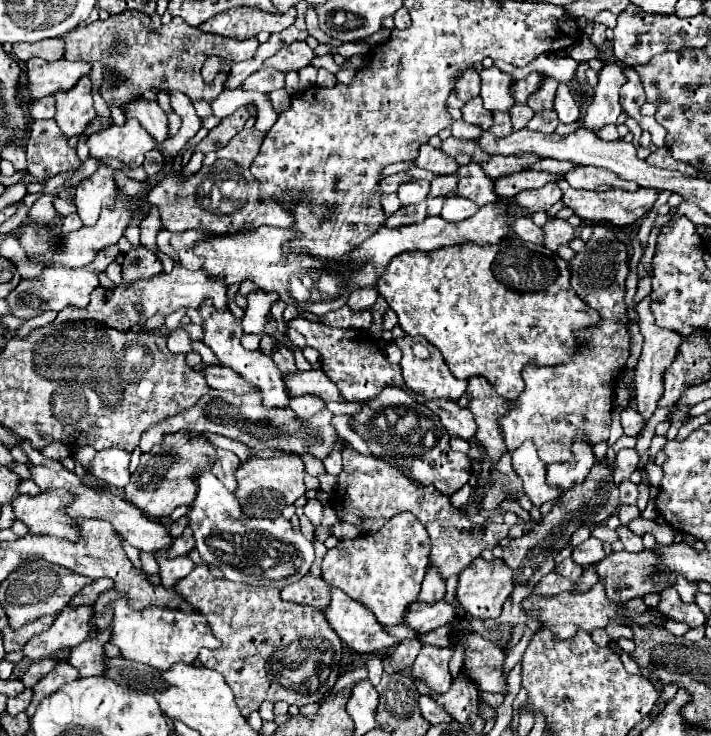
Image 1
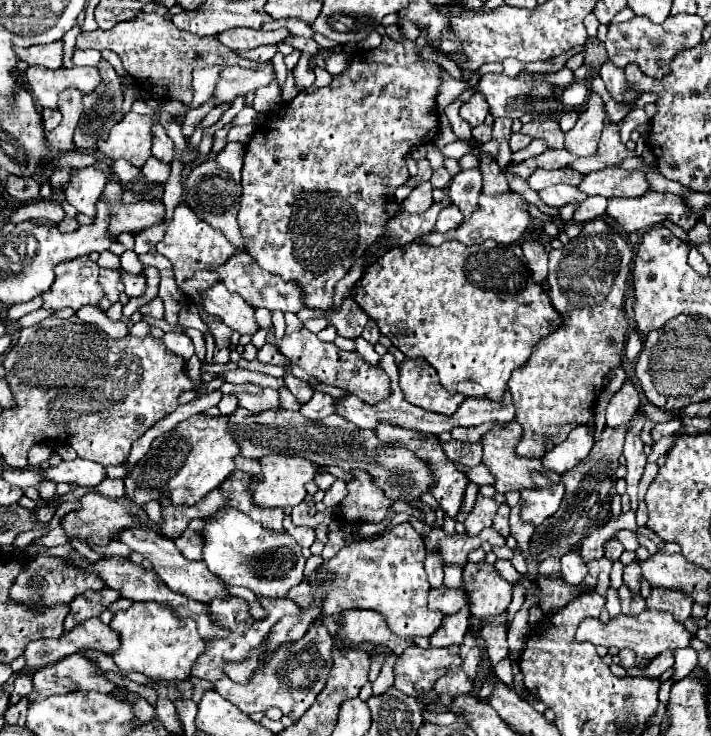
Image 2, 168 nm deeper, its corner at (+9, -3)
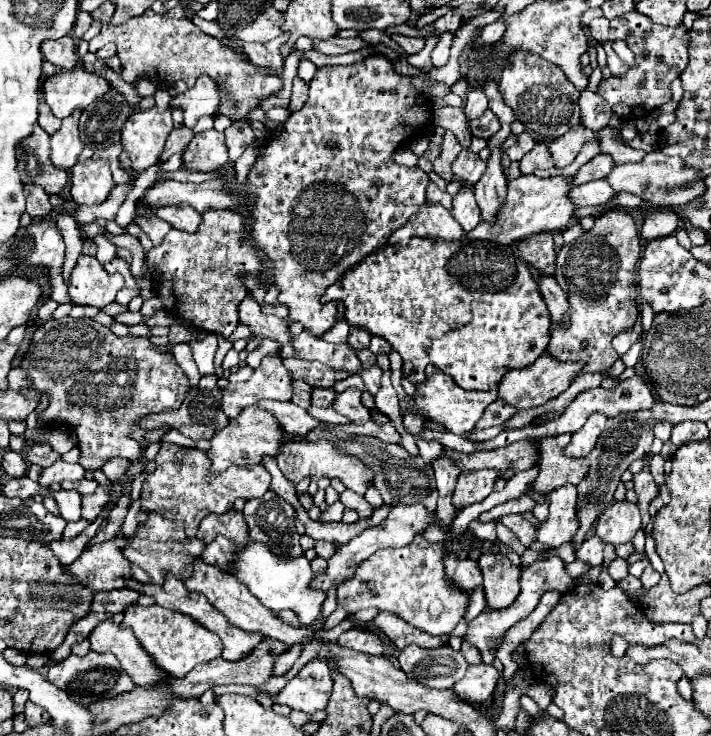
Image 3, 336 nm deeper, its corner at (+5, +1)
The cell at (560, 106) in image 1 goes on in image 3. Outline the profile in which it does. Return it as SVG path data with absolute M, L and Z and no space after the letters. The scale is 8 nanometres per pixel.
M582 91L580 101L578 101L580 109L582 109L582 125L592 129L592 131L600 131L602 127L608 125L610 117L612 117L612 109L608 107L608 103L604 103L604 99L592 91Z

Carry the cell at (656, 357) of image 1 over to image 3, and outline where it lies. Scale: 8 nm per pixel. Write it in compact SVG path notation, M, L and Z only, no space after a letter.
M644 465L644 469L642 469L638 475L634 475L634 489L636 489L636 493L638 493L638 507L640 507L640 513L642 513L642 525L646 527L646 523L650 521L648 507L650 507L650 503L652 503L652 501L658 497L658 493L660 493L658 485L654 483L654 479L652 479L652 475L650 475L648 465Z

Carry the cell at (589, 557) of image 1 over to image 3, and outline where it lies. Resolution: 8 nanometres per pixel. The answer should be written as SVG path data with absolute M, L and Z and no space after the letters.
M622 501L610 505L596 523L596 535L600 535L606 543L620 545L632 541L640 527L640 511L634 503Z

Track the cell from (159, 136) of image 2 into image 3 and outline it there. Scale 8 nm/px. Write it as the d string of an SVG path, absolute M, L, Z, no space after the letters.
M214 129L194 135L184 151L184 167L192 171L216 171L228 163L228 147L224 133Z

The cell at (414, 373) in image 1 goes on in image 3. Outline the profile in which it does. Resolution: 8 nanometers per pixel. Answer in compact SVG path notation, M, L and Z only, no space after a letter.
M428 369L428 381L416 385L418 393L414 397L414 401L418 403L420 409L424 409L426 413L430 413L430 417L436 423L442 423L448 427L448 431L456 433L456 435L466 435L474 429L474 425L478 423L478 419L482 417L484 409L494 403L498 399L498 387L490 389L490 391L464 391L460 385L454 383L454 379L442 371L430 371Z

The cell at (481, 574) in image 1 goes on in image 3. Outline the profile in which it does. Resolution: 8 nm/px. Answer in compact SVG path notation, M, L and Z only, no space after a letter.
M484 553L478 559L484 575L486 601L494 609L510 607L520 593L520 567L512 565L502 553Z

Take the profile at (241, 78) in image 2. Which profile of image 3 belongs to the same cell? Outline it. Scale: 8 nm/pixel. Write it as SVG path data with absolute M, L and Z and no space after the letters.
M208 75L198 77L198 81L192 89L188 89L186 93L174 95L170 99L170 107L184 111L184 125L190 129L196 125L196 121L200 117L214 115L218 103L220 103L218 85Z

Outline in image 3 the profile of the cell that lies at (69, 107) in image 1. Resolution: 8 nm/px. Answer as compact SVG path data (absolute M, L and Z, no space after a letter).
M74 111L70 117L62 121L62 127L50 137L54 167L68 171L78 161L78 155L84 149L84 143L80 141L80 131L78 131L78 117L80 117L80 111Z

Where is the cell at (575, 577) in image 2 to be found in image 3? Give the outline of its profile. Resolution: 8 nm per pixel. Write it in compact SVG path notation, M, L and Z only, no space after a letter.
M590 535L580 547L578 547L578 551L576 551L576 557L580 559L580 561L586 561L586 563L590 563L592 567L596 567L596 565L600 565L602 563L602 551L604 551L604 541L598 537L598 535Z

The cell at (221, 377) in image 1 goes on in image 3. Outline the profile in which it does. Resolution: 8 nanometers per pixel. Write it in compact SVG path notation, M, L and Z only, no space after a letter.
M262 399L258 405L270 409L270 411L274 413L274 417L282 423L282 427L284 427L290 435L302 435L302 437L304 437L308 431L312 431L312 429L316 429L316 427L320 425L318 419L314 419L312 415L308 415L306 409L298 407L298 405L292 403L292 401L280 403L280 401Z

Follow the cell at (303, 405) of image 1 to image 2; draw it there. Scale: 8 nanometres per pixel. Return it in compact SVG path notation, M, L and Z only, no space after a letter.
M314 393L308 403L300 405L300 413L308 419L324 419L334 413L334 397L324 393Z

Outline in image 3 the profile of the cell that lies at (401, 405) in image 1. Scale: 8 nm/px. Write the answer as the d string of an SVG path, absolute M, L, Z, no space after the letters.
M496 469L460 473L456 483L456 495L452 495L454 507L468 507L472 503L484 501L494 491L496 479L498 479Z

